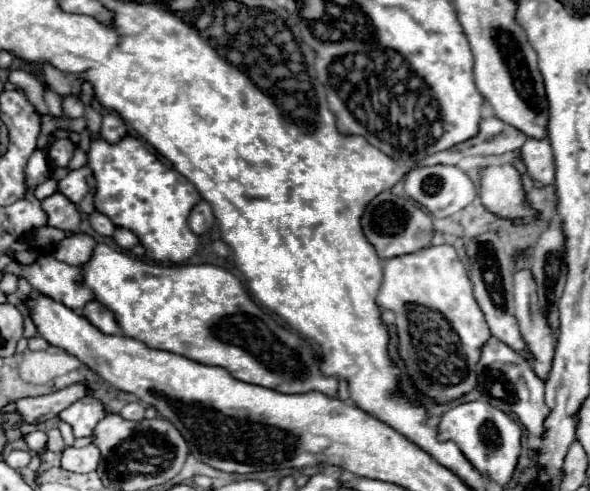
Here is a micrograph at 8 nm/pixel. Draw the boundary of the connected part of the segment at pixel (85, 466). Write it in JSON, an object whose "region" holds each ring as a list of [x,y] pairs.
{"region":[[[97,445],[87,447],[67,447],[61,455],[61,467],[73,473],[89,473],[99,465],[101,451]]]}

